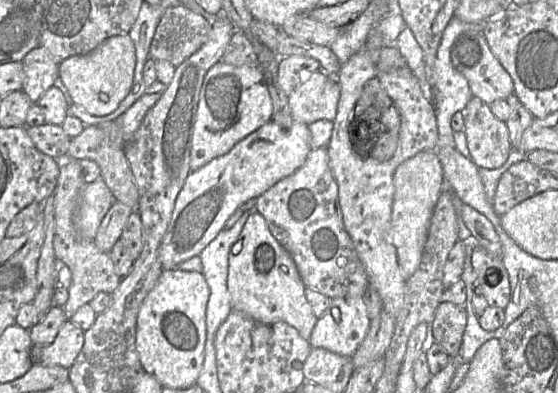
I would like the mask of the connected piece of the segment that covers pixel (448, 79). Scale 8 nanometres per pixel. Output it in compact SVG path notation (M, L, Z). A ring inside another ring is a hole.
M453 16L443 31L442 38L437 50L435 62L428 73L428 85L431 89L431 101L435 110L438 140L437 147L454 147L453 130L451 128L451 118L456 112L463 112L467 103L472 98L469 84L466 78L459 73L451 62L451 48L457 37L468 30L480 30L482 25L466 23Z

